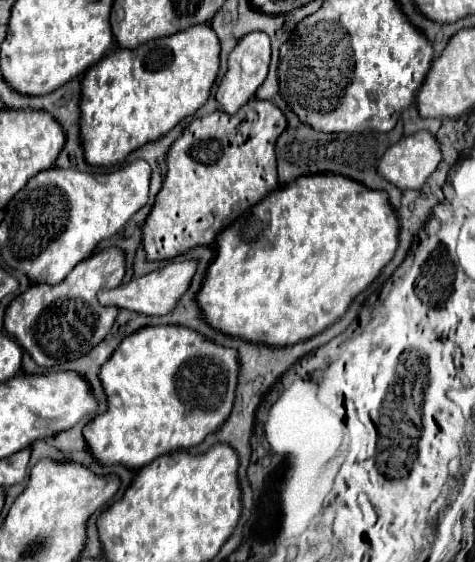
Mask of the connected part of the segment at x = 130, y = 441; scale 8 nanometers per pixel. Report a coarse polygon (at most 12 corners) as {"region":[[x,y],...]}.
{"region":[[181,325],[125,337],[101,465],[141,469],[231,413],[237,351]]}

